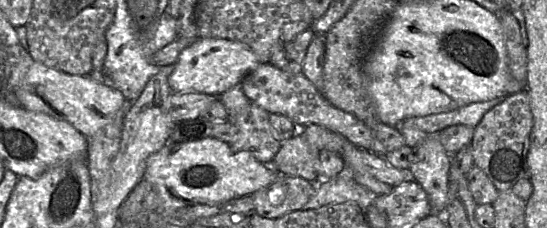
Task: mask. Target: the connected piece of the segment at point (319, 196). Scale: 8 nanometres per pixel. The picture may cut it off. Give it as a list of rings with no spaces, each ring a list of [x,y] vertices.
[[[345,165],[344,170],[337,177],[318,184],[314,195],[300,210],[311,210],[348,201],[356,202],[364,209],[371,204],[375,196],[377,195],[370,189],[356,182]]]

